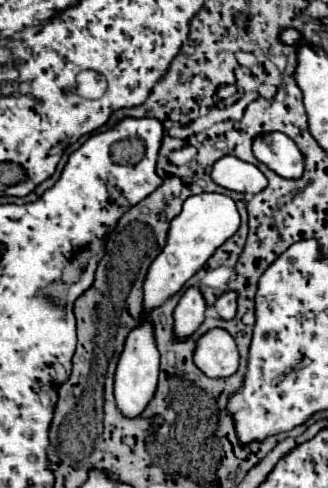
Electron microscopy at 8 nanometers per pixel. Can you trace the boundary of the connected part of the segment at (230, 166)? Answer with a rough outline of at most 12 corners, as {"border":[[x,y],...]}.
{"border":[[234,155],[214,163],[212,179],[238,193],[260,193],[268,183],[256,165]]}

